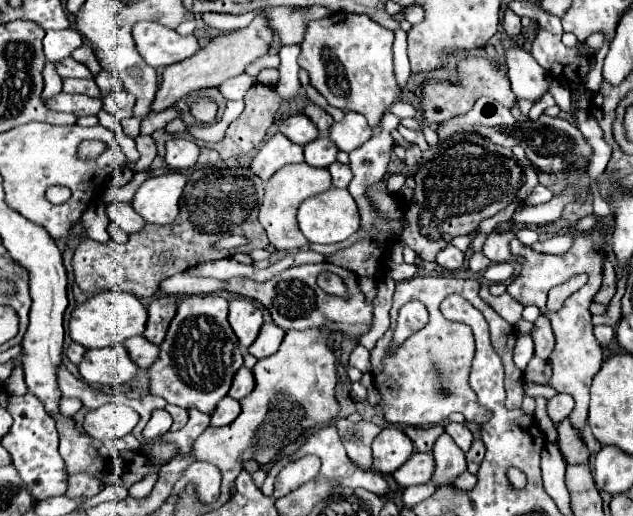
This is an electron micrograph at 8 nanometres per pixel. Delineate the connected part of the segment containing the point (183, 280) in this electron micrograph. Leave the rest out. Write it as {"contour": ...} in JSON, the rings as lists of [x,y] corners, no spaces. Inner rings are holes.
{"contour":[[[179,273],[163,281],[161,291],[175,295],[193,295],[193,293],[219,293],[223,287],[221,281],[211,277],[195,277],[191,273]]]}

